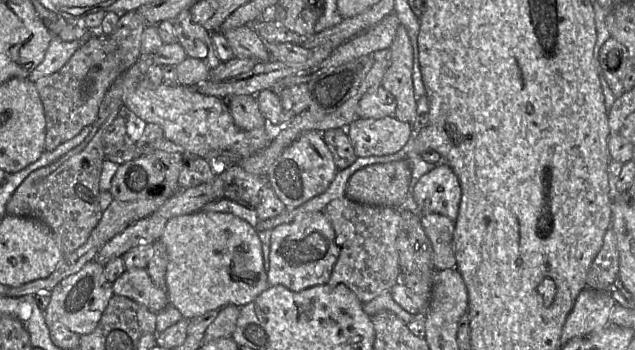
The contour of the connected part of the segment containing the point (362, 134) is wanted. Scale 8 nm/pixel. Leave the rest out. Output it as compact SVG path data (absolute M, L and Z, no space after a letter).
M395 116L380 119L358 117L346 128L346 132L358 157L383 156L400 151L412 137L413 127Z

